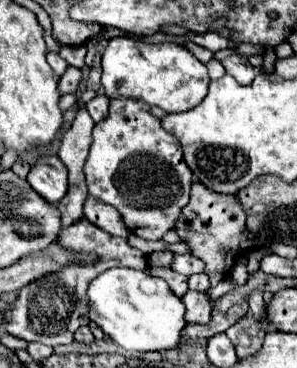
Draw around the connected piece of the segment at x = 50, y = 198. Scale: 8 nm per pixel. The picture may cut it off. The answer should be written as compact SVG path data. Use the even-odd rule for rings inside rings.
M42 155L40 161L30 169L28 183L48 203L58 205L68 191L68 171L58 155Z

